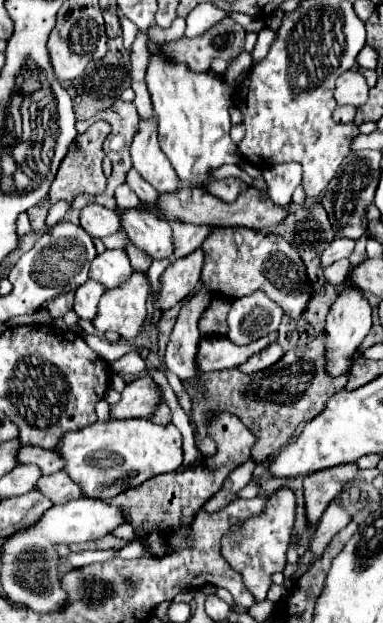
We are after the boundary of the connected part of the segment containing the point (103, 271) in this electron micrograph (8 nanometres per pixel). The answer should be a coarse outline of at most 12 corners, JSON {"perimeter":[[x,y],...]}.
{"perimeter":[[125,249],[97,255],[89,279],[105,289],[133,275]]}

